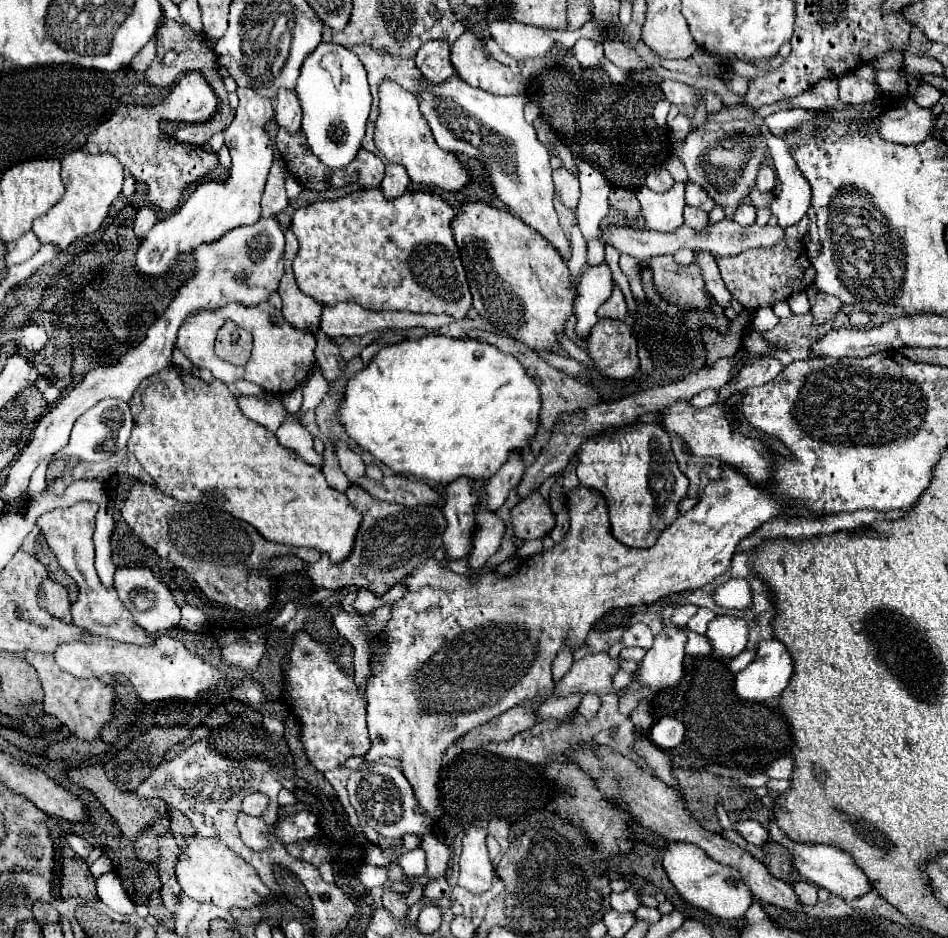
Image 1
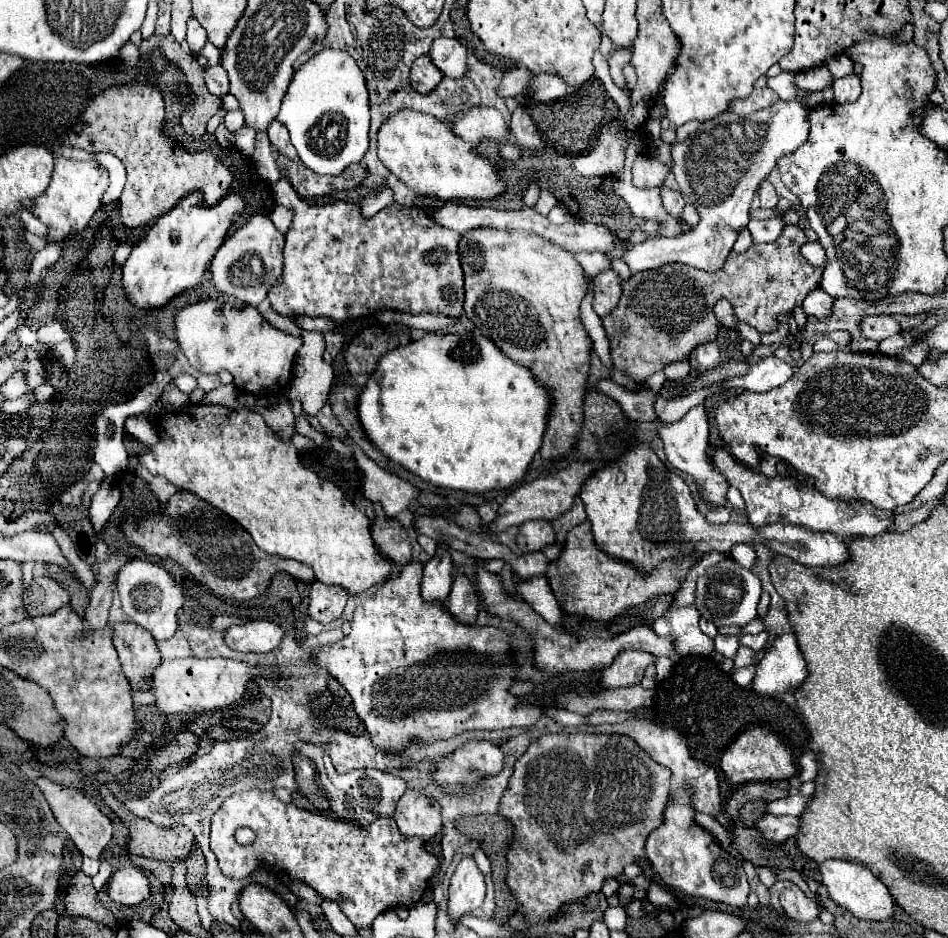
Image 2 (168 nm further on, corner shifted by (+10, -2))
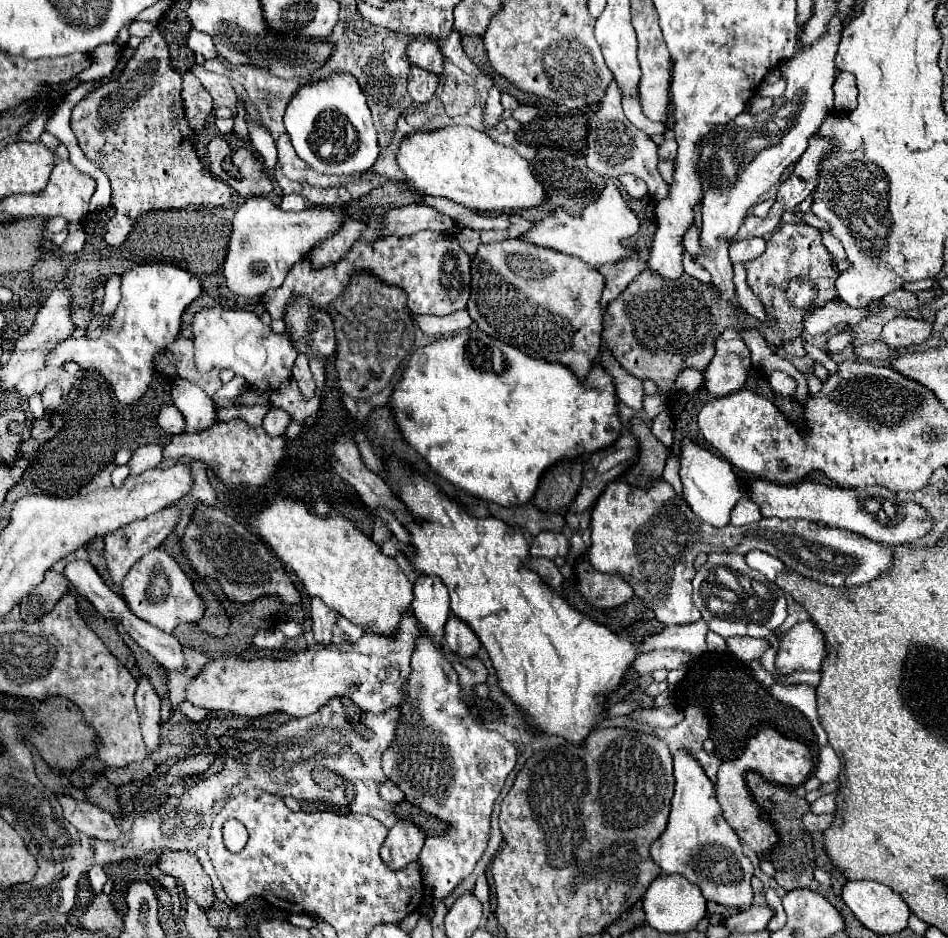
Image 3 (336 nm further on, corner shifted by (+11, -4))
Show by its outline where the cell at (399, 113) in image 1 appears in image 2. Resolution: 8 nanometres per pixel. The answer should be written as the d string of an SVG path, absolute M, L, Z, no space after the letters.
M402 108L382 122L378 130L378 158L400 182L422 196L480 200L494 198L506 188L506 182L498 176L498 168L480 158L472 144L458 140L446 122L410 108Z

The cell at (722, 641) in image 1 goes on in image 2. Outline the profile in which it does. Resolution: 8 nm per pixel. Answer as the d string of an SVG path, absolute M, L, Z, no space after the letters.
M718 634L714 638L714 646L716 646L716 652L720 652L722 656L726 658L734 658L740 642L738 642L738 636L726 636L726 634Z

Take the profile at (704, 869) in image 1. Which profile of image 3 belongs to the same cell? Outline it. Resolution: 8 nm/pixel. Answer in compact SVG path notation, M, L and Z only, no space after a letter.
M677 750L675 758L675 796L671 802L671 816L667 830L651 846L653 860L665 874L679 872L689 882L697 884L705 900L713 900L727 908L749 908L753 902L751 878L753 864L743 854L737 832L723 818L717 802L715 784L707 778L699 760L689 750Z

